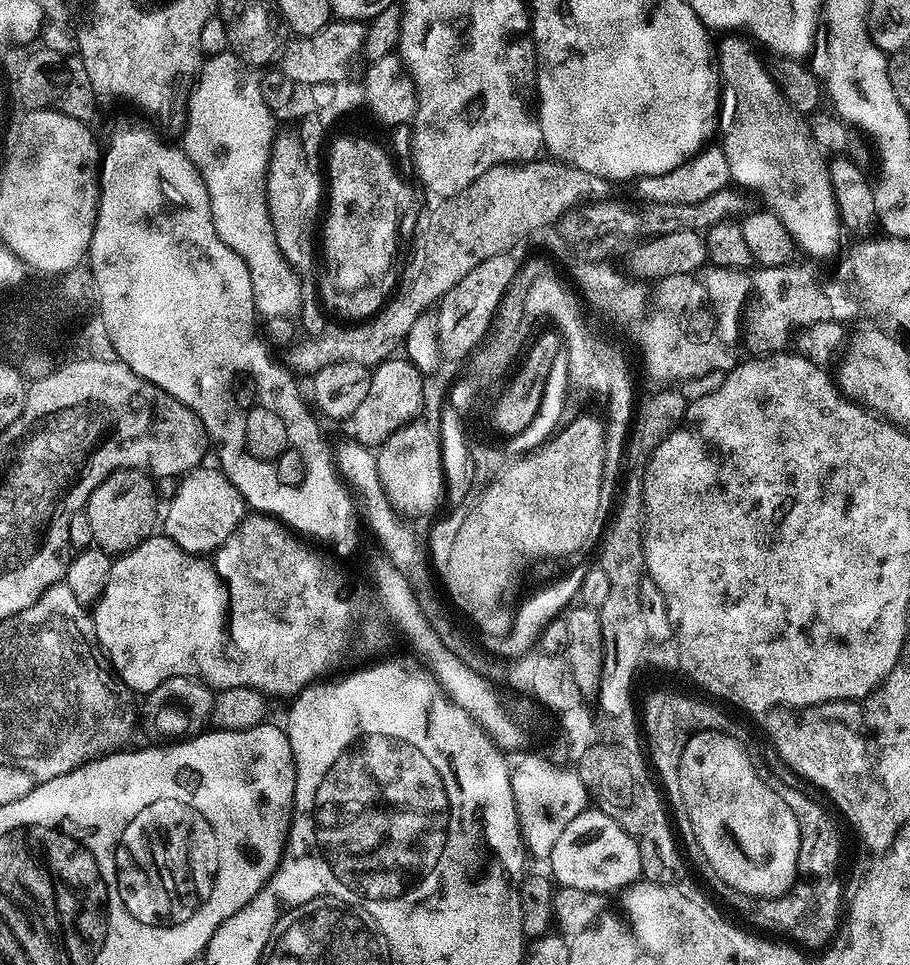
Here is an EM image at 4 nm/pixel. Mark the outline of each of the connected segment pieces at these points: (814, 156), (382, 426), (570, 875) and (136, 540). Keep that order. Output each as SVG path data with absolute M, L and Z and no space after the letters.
M728 34L724 41L719 41L718 44L718 71L722 81L722 99L720 101L720 111L718 113L718 136L721 136L722 147L724 149L724 157L728 159L728 170L731 179L735 181L741 189L749 188L752 192L761 192L766 199L769 200L771 207L774 209L776 216L782 223L784 223L784 229L792 235L793 241L804 252L809 252L812 256L828 256L832 252L832 248L836 248L840 244L840 231L842 231L842 225L840 222L840 211L836 205L836 199L834 198L834 190L832 189L832 183L830 182L830 174L828 173L828 160L826 156L823 156L821 145L818 143L817 137L814 135L811 127L807 128L804 125L806 122L805 117L796 112L789 104L786 97L781 92L781 86L778 83L777 77L768 73L768 68L764 65L764 60L759 56L757 45L753 43L747 35L744 34Z
M407 358L384 360L376 365L372 372L370 394L366 394L362 406L350 417L351 439L365 448L379 449L403 424L411 422L414 414L419 413L416 411L424 404L424 380L422 373Z
M603 810L592 811L585 811L582 817L583 823L592 827L589 832L569 830L560 836L550 857L550 876L561 888L601 894L619 893L641 879L645 857L635 839L618 822L611 820Z
M123 468L110 474L88 500L86 515L93 530L95 547L109 554L125 554L146 542L158 528L156 488L153 477L139 468Z

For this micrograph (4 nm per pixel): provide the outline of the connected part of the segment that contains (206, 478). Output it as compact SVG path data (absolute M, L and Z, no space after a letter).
M215 467L207 468L191 473L193 485L188 478L179 481L181 490L189 492L185 499L180 492L173 496L168 506L168 517L165 520L163 517L162 520L163 535L173 540L182 550L193 554L208 554L204 552L212 552L215 548L223 549L246 519L246 505L239 490L223 472Z

